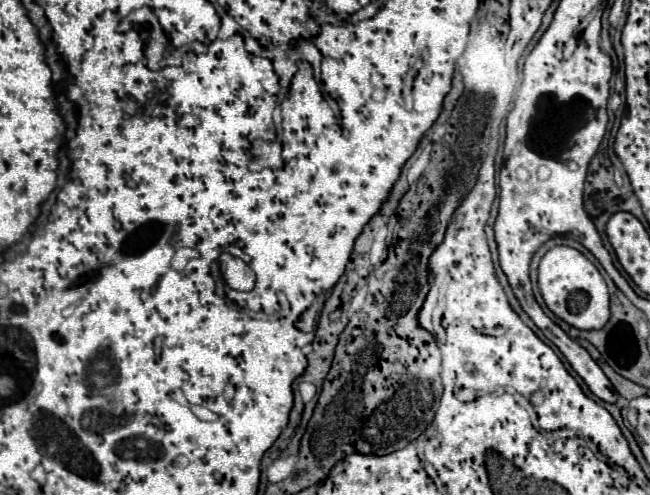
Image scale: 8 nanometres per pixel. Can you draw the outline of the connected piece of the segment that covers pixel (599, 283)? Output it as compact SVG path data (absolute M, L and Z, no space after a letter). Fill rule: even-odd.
M554 246L538 266L538 288L546 306L566 324L578 330L600 330L610 318L610 296L598 268L570 246Z

